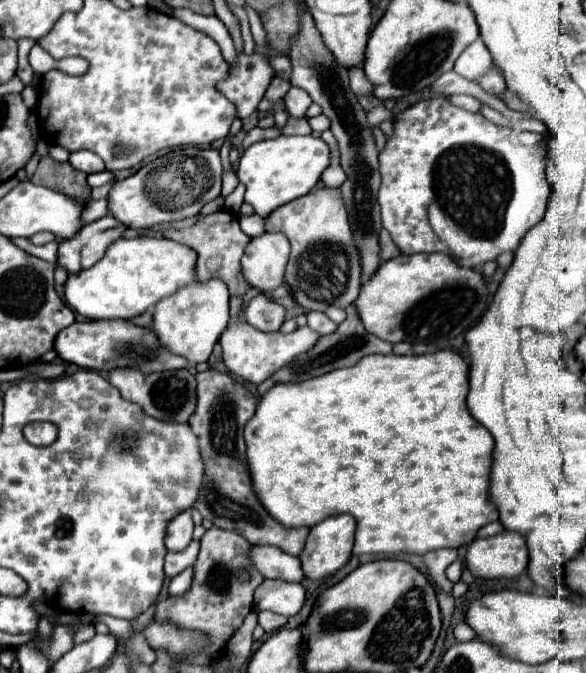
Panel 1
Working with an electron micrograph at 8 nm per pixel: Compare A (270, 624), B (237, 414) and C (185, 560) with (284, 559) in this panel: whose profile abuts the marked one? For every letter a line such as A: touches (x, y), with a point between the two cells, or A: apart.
A: apart
B: touches (277, 547)
C: apart

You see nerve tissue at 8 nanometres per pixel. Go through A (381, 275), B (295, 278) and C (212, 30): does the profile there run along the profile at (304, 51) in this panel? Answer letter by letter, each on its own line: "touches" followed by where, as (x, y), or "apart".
A: touches (373, 273)
B: touches (351, 234)
C: apart

